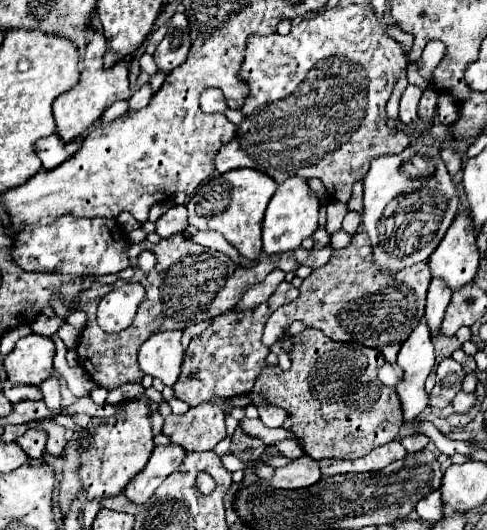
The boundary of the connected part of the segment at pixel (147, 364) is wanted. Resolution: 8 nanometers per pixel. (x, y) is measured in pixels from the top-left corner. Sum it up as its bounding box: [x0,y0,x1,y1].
[139,331,183,385]

